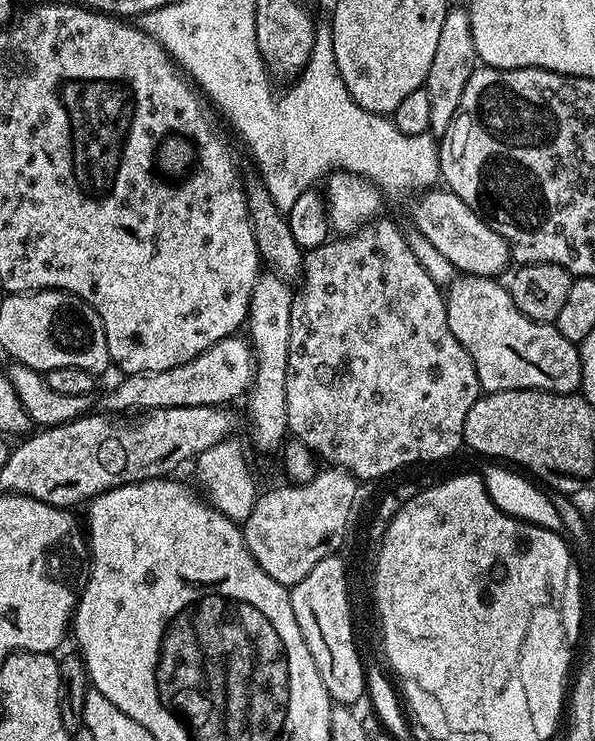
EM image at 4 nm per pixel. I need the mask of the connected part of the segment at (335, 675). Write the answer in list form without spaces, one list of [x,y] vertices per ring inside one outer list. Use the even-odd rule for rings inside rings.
[[[330,554],[302,578],[302,582],[291,585],[290,599],[294,618],[298,618],[298,630],[302,630],[302,638],[314,658],[314,666],[318,666],[318,674],[322,678],[322,686],[330,694],[330,698],[340,706],[355,705],[355,700],[364,700],[366,696],[366,664],[360,661],[360,652],[356,649],[356,636],[352,633],[352,611],[354,605],[350,599],[350,572],[344,569],[342,561],[336,554]]]

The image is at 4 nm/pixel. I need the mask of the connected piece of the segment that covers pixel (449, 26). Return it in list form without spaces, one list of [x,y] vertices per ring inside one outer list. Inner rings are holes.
[[[449,7],[446,18],[442,22],[442,30],[438,34],[438,50],[434,50],[434,62],[430,62],[427,90],[430,94],[430,132],[442,138],[448,132],[450,122],[458,110],[458,102],[462,102],[462,94],[466,90],[466,82],[470,82],[470,74],[478,67],[478,57],[474,50],[474,34],[470,34],[470,18],[467,7]]]

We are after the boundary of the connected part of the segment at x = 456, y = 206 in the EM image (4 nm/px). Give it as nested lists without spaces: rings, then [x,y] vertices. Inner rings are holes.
[[[428,190],[419,197],[416,209],[412,212],[412,220],[415,231],[418,231],[429,240],[434,250],[442,254],[454,265],[457,273],[469,276],[487,276],[489,278],[499,277],[500,271],[510,264],[510,249],[508,241],[490,227],[486,221],[462,198],[458,198],[447,190]]]

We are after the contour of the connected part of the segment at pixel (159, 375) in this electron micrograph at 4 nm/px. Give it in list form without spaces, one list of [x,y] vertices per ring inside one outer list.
[[[233,334],[219,340],[210,350],[198,354],[174,370],[161,372],[134,372],[125,375],[104,396],[103,411],[108,414],[128,412],[131,408],[151,410],[173,408],[174,406],[228,406],[231,400],[245,395],[252,386],[252,376],[256,373],[256,361],[252,345],[247,339]]]

